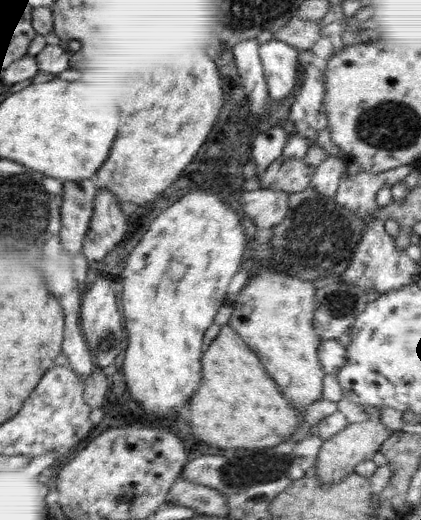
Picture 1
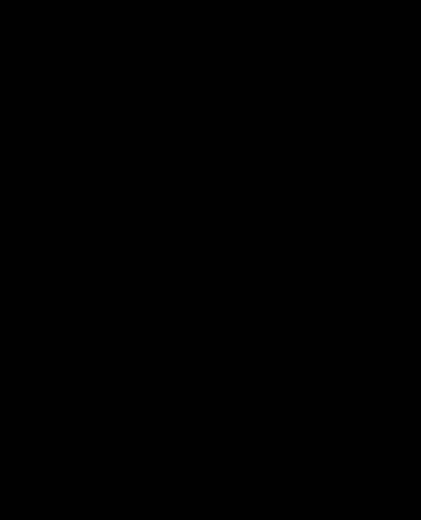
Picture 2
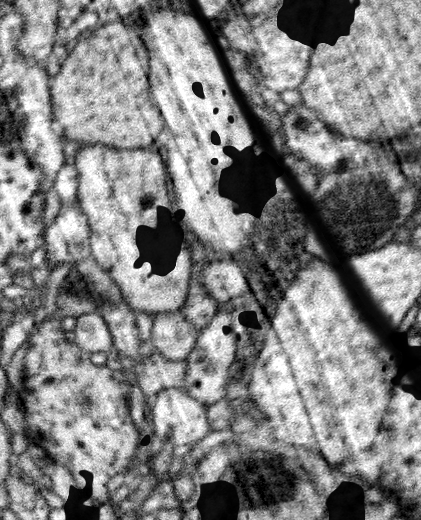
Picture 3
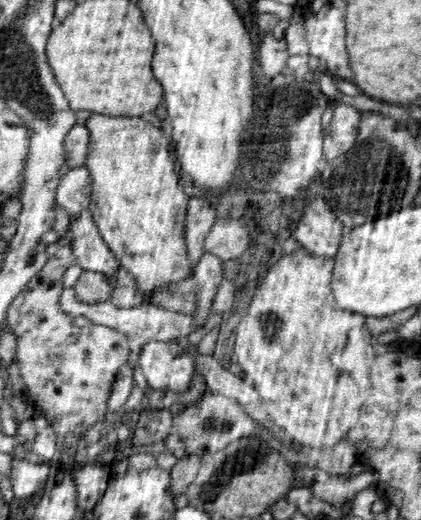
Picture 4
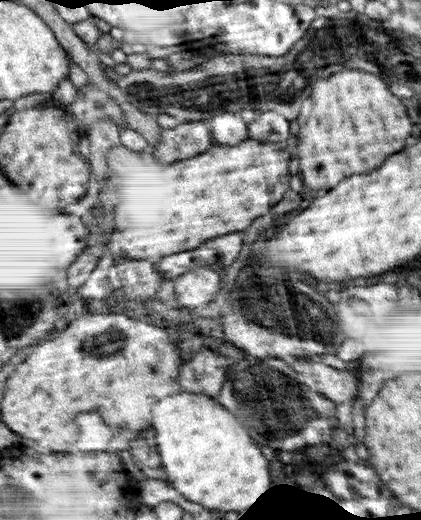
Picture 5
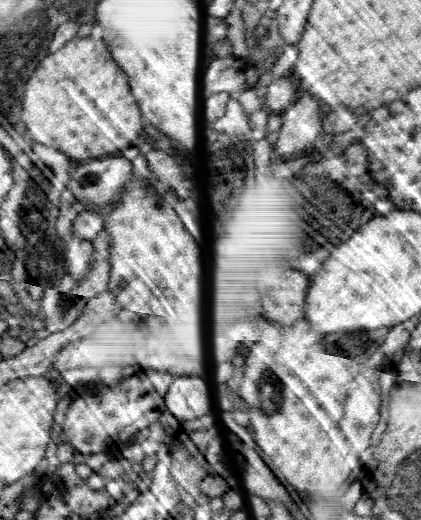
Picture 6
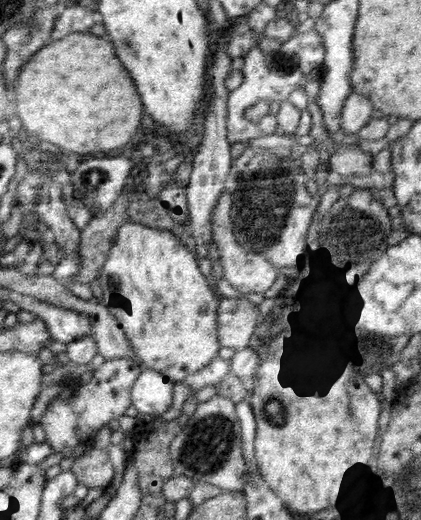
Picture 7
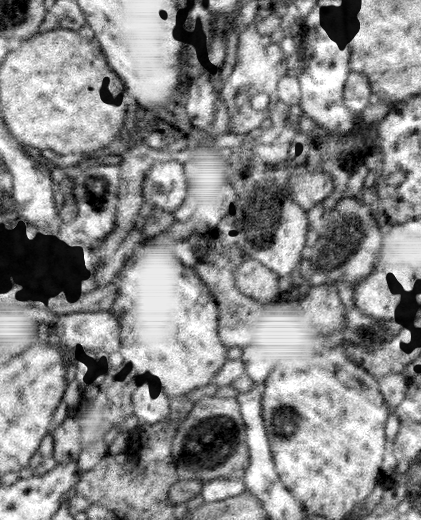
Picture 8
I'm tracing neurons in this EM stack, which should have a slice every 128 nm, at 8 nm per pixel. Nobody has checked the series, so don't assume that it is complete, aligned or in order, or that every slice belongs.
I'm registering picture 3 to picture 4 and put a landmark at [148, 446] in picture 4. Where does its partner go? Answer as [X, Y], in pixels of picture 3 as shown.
[159, 493]

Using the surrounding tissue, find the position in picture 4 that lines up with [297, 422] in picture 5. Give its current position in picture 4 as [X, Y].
[386, 162]

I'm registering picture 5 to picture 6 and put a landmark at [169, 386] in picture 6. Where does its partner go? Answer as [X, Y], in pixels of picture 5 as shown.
[74, 210]

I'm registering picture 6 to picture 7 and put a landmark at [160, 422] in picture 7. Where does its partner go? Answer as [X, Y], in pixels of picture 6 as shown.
[194, 422]

